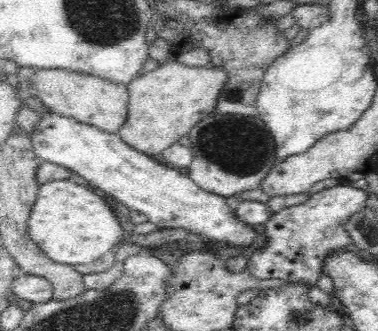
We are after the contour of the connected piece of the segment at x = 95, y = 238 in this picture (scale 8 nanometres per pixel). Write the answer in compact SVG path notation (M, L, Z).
M55 180L40 185L35 204L31 208L31 216L27 220L28 239L33 240L47 255L47 258L67 266L89 264L101 258L103 254L114 251L124 241L123 233L127 228L121 226L121 218L113 214L113 206L107 206L107 200L93 192L92 189L75 184L71 180Z

